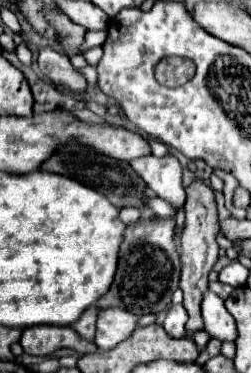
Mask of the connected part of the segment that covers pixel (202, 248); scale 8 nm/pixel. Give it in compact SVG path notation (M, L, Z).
M195 181L187 187L187 201L185 201L185 229L181 235L181 291L183 291L183 307L187 309L187 337L195 331L203 329L201 317L201 301L203 293L207 291L207 275L217 261L217 233L219 233L219 219L217 219L217 205L213 197L213 189L203 185L203 181Z

